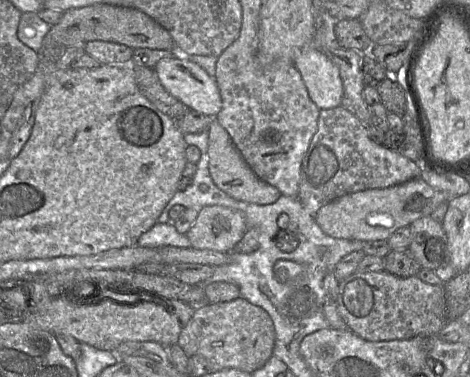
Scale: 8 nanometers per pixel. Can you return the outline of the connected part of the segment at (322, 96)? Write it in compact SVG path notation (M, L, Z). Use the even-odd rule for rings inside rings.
M313 45L296 51L292 63L299 71L308 95L319 110L340 106L343 85L331 58Z

